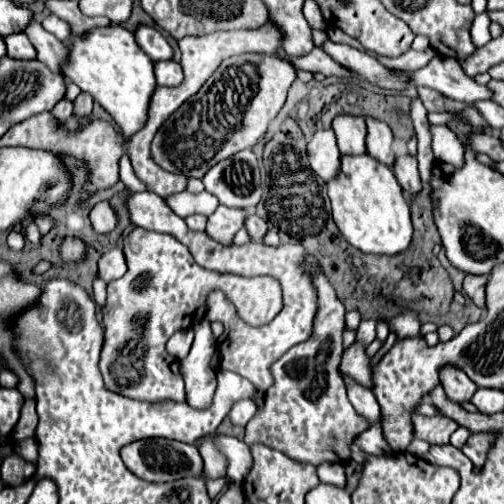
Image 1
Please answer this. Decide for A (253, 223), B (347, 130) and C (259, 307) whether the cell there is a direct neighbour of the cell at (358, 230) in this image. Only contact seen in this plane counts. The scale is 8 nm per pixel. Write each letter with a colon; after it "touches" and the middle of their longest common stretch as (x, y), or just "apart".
A: apart
B: touches (354, 155)
C: apart

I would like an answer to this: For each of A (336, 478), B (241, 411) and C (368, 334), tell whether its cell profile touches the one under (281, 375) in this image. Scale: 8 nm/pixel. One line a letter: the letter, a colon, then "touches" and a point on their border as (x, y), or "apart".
A: touches (331, 463)
B: touches (250, 419)
C: touches (361, 342)

